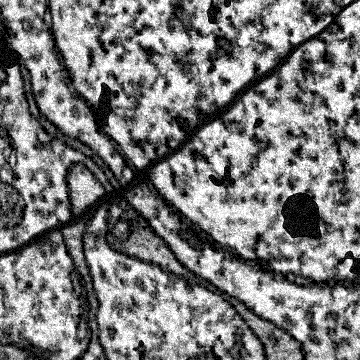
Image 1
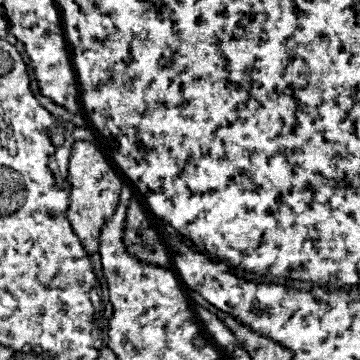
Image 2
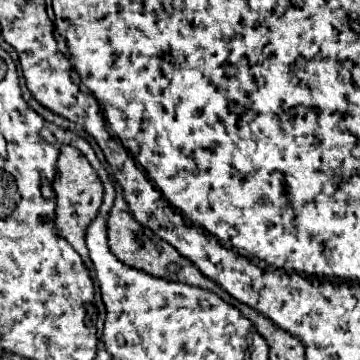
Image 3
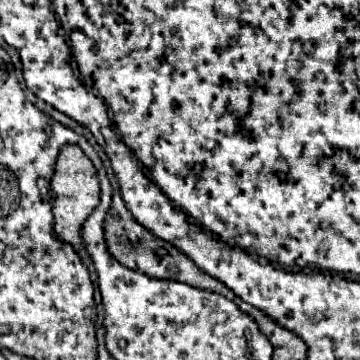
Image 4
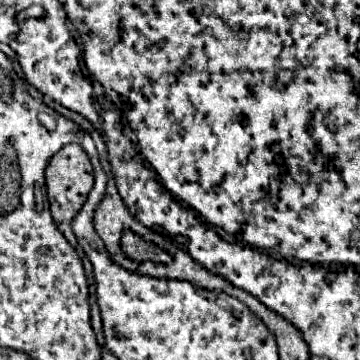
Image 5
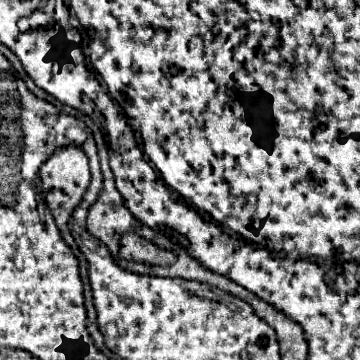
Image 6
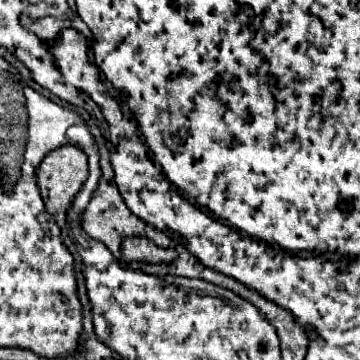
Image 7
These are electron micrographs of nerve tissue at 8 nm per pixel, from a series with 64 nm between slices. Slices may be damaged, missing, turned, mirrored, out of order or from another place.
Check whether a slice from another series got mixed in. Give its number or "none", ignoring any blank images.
none

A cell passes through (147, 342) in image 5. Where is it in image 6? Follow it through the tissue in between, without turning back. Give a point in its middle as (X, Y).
(202, 350)

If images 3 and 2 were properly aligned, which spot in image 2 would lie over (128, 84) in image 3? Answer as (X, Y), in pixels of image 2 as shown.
(113, 92)

